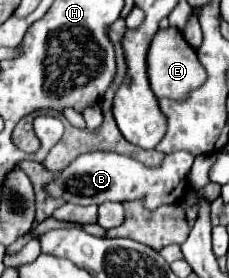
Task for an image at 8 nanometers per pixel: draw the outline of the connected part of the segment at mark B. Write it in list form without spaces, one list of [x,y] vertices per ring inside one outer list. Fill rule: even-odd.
[[[95,151],[77,157],[63,173],[55,177],[51,185],[47,185],[49,195],[57,195],[65,201],[73,201],[75,205],[101,205],[103,201],[125,203],[125,201],[143,201],[145,209],[157,209],[159,205],[179,203],[183,197],[183,189],[187,185],[187,175],[193,165],[193,155],[187,151],[175,151],[165,155],[161,165],[147,167],[127,155]]]

